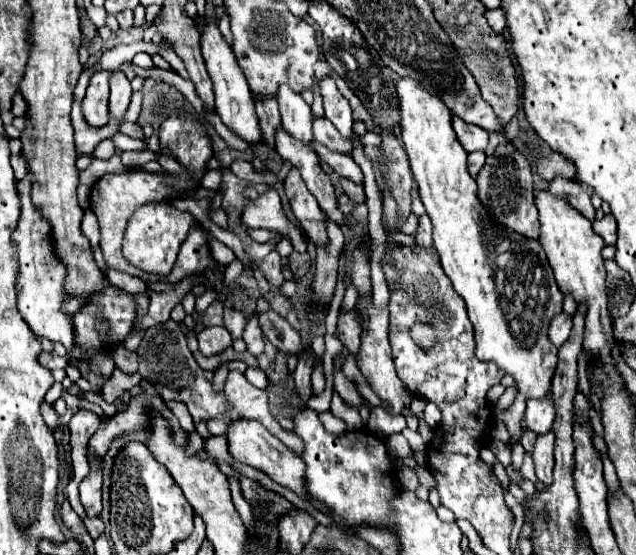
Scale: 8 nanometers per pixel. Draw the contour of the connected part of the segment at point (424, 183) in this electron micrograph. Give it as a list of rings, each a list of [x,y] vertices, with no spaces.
[[[398,77],[394,83],[400,103],[400,137],[410,159],[418,193],[434,225],[434,247],[440,255],[442,269],[452,281],[454,291],[466,301],[466,309],[474,325],[476,357],[478,361],[496,363],[506,375],[514,379],[516,389],[526,399],[544,399],[550,393],[558,355],[558,349],[548,339],[548,327],[552,317],[562,311],[562,291],[554,281],[546,253],[538,241],[524,239],[506,227],[496,227],[496,223],[488,219],[486,209],[480,207],[476,197],[476,181],[470,177],[466,167],[468,153],[452,129],[452,111],[448,111],[442,99],[426,91],[416,79]]]

